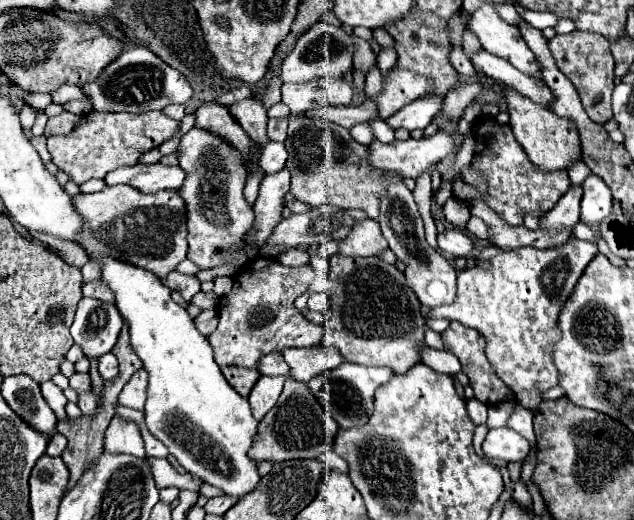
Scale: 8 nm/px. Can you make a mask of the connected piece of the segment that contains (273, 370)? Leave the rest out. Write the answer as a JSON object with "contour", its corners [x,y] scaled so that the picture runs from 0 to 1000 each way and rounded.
{"contour":[[[426,677],[407,696],[407,715],[420,723],[451,723],[454,719],[454,700],[448,700],[448,688],[442,677]]]}

